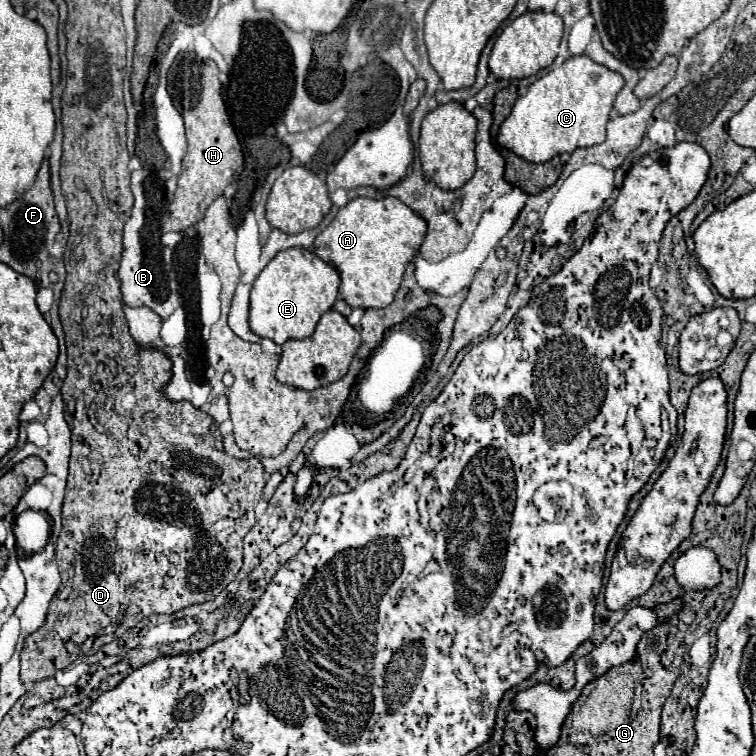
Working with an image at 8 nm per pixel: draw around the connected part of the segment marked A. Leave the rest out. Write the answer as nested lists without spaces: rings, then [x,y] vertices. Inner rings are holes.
[[[356,197],[316,237],[314,253],[338,269],[342,277],[340,295],[350,307],[380,309],[392,303],[406,265],[424,241],[426,227],[426,221],[396,197]]]

